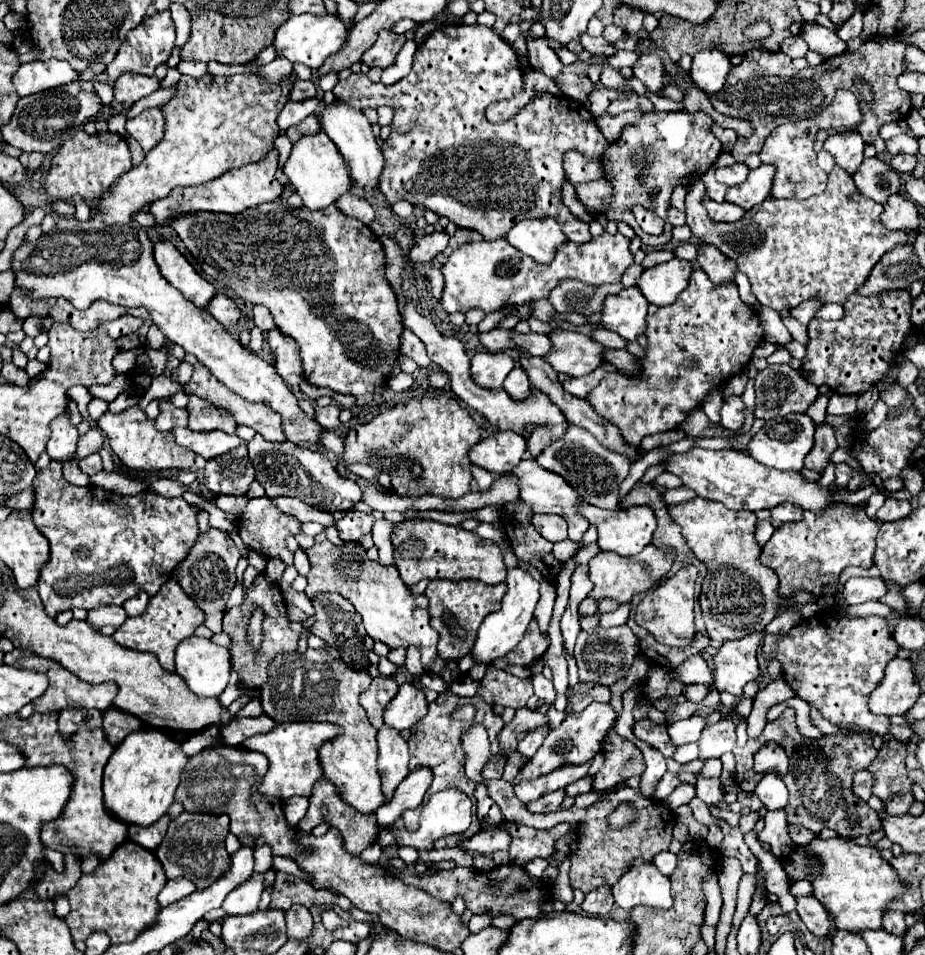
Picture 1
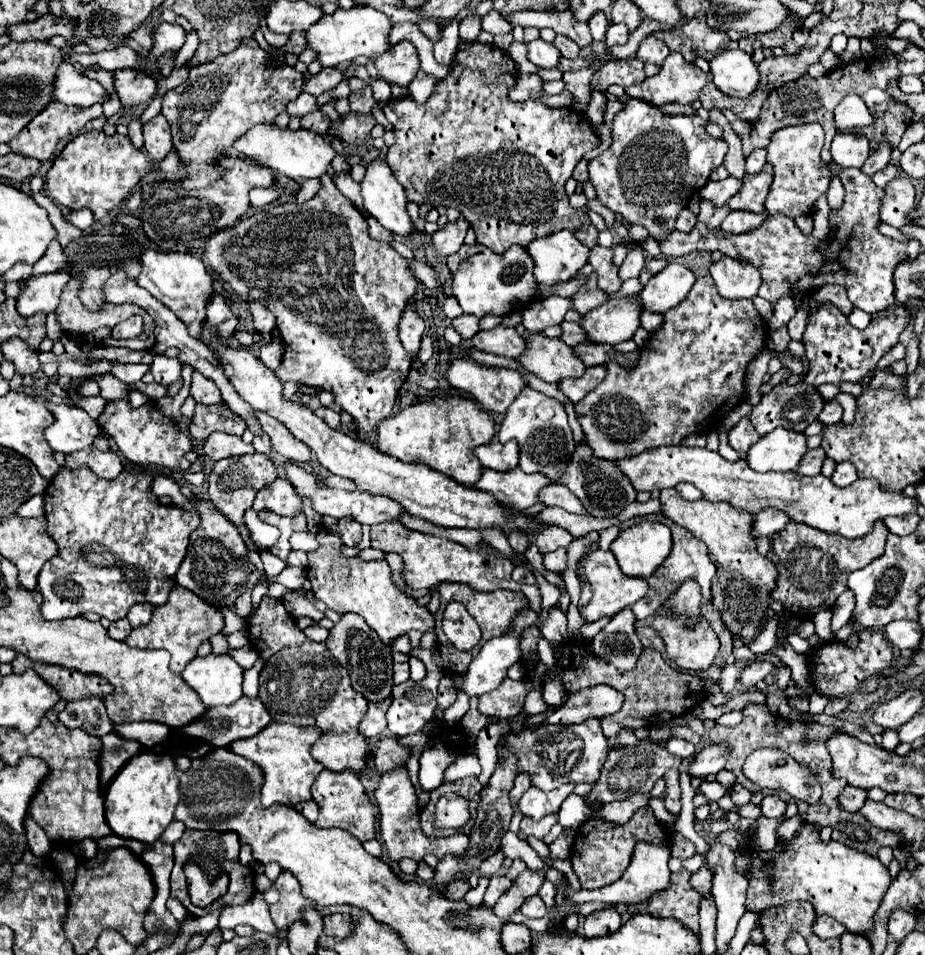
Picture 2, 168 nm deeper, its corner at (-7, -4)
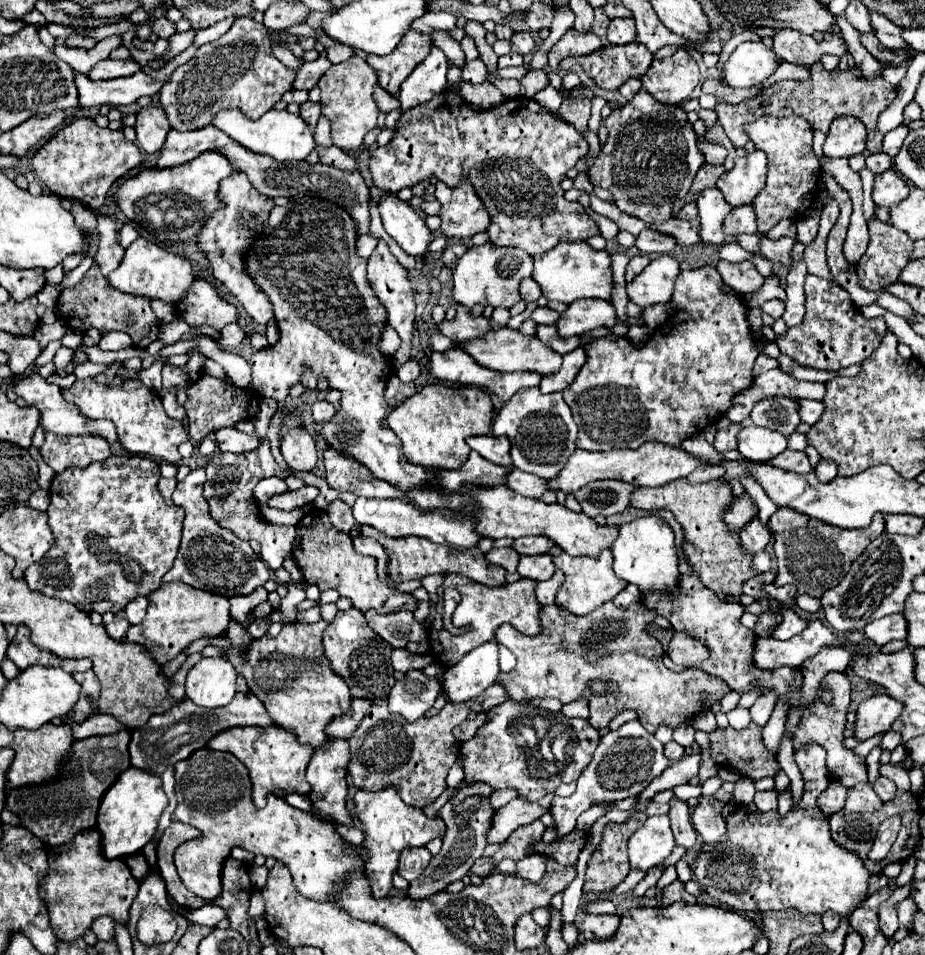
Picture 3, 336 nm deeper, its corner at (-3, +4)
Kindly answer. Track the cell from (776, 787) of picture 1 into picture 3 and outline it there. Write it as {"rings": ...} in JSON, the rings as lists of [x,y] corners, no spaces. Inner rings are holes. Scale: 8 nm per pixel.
{"rings":[[[777,790],[757,792],[757,794],[755,794],[755,806],[757,806],[761,812],[777,810]]]}

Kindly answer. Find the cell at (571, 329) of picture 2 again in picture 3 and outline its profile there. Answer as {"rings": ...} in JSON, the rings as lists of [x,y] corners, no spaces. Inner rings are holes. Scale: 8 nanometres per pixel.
{"rings":[[[537,308],[531,318],[533,318],[535,322],[539,322],[539,324],[555,326],[557,320],[559,320],[559,312],[557,312],[557,310],[551,310],[551,308]]]}

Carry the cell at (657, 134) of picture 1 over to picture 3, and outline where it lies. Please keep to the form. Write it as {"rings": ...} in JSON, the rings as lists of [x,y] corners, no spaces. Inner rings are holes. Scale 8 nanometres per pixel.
{"rings":[[[639,90],[627,104],[613,112],[617,112],[617,120],[613,122],[613,116],[607,120],[609,138],[603,144],[601,154],[597,156],[591,172],[587,172],[591,174],[591,184],[609,190],[621,212],[631,214],[643,220],[645,224],[655,224],[673,218],[675,202],[687,196],[687,190],[697,170],[705,162],[703,152],[697,148],[697,134],[693,130],[693,124],[687,120],[687,114],[681,106],[659,104],[647,90]]]}

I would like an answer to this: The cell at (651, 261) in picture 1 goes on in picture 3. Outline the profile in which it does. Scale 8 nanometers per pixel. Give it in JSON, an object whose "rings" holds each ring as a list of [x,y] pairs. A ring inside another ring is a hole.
{"rings":[[[637,254],[637,256],[633,256],[631,258],[631,262],[627,264],[627,274],[625,274],[625,280],[627,282],[631,282],[647,264],[651,262],[651,258],[649,256],[645,256],[645,254]]]}

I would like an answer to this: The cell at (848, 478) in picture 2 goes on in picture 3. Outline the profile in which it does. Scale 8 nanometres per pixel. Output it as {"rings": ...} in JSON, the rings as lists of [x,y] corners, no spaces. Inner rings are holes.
{"rings":[[[821,460],[817,464],[815,472],[821,482],[831,482],[837,476],[837,464],[835,464],[835,460]]]}

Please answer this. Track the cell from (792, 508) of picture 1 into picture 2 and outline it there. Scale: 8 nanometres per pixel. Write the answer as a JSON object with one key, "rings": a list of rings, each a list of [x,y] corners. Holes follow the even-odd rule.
{"rings":[[[763,508],[761,512],[753,514],[751,536],[753,536],[753,538],[773,536],[773,534],[779,532],[781,528],[785,528],[787,522],[789,522],[787,516],[783,516],[783,512],[779,512],[777,508]]]}

